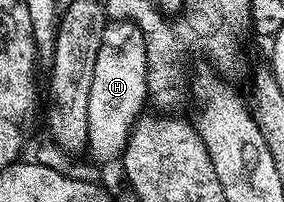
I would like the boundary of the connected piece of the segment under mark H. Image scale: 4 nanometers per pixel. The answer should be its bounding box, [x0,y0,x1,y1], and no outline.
[87,20,148,161]

